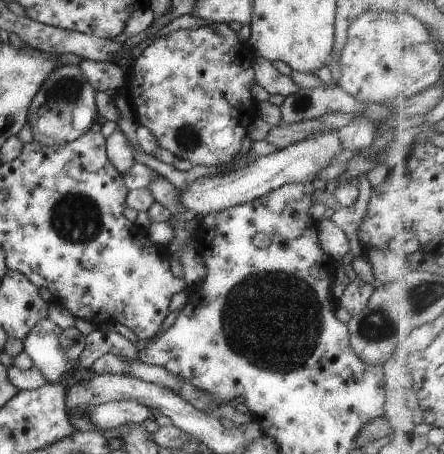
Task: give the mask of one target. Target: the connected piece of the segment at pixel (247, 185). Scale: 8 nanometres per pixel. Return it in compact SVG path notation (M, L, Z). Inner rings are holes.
M326 129L324 132L312 134L306 139L287 145L277 153L256 158L247 166L233 172L210 177L200 176L184 191L177 190L179 202L186 210L195 211L201 216L243 204L284 184L310 182L316 177L318 171L333 163L333 157L340 150L342 147L336 129Z

